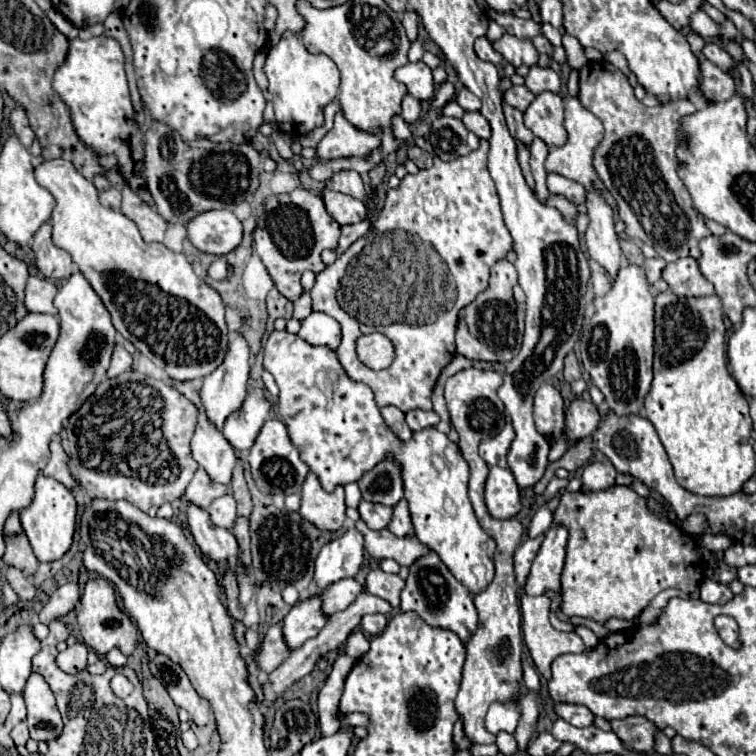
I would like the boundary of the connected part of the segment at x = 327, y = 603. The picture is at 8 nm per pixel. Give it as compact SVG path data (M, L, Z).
M340 579L332 587L322 589L318 595L322 599L322 615L330 617L342 609L346 609L350 603L354 603L356 595L360 595L364 587L354 579Z

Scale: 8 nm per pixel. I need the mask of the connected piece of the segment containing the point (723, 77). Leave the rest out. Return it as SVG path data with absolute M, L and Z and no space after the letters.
M700 57L700 81L698 93L706 103L720 103L734 95L736 85L730 73L720 71L712 61Z

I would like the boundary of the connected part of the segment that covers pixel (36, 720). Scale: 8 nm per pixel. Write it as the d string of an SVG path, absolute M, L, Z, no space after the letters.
M32 673L26 681L24 701L28 707L28 727L34 741L52 741L62 735L64 723L56 707L54 693L42 675Z

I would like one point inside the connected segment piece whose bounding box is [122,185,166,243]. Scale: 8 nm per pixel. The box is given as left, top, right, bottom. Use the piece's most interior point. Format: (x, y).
(152, 226)

